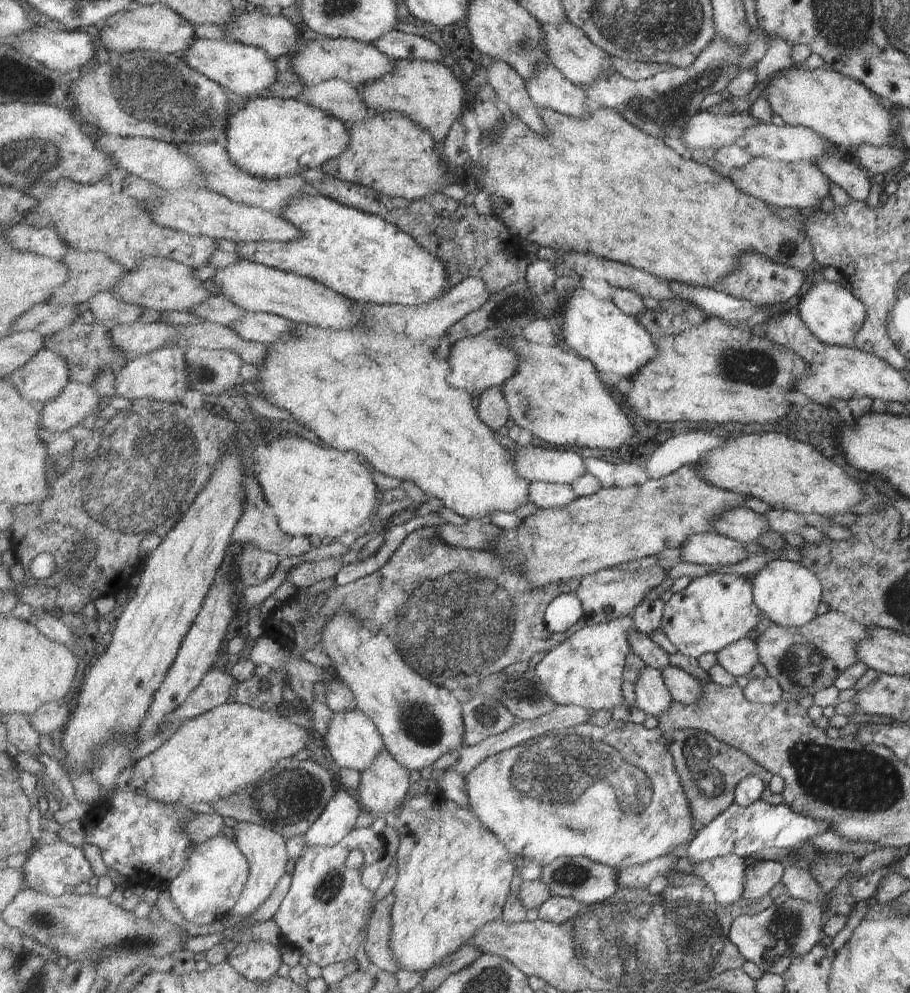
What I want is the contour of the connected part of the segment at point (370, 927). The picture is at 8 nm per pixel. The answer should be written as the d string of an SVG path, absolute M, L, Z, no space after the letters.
M393 891L381 899L375 906L372 916L368 922L365 932L365 943L363 944L364 952L369 958L369 962L373 969L389 971L397 974L402 970L402 966L398 963L394 950L390 943L392 942L392 908L396 904L396 895Z

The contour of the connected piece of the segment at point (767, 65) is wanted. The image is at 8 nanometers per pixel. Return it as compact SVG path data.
M768 39L768 49L764 52L763 58L754 66L757 86L773 72L786 71L795 66L790 54L790 46L783 39Z

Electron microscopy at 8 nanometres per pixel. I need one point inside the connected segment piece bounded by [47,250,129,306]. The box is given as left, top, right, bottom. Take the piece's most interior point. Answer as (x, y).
(90, 273)

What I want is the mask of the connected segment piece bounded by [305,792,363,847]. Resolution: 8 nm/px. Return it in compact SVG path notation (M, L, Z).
M336 792L319 820L305 835L305 845L338 845L355 829L362 809L363 806L357 797L347 792Z

